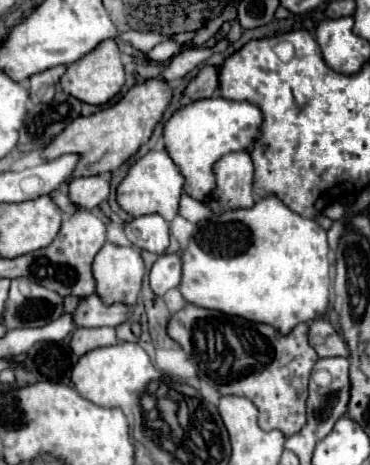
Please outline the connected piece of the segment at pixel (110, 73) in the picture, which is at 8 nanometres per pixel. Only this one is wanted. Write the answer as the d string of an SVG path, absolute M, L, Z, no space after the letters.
M105 39L103 43L99 43L99 47L95 47L91 53L87 53L85 57L81 57L73 65L69 65L65 75L61 77L63 91L89 105L109 103L121 91L123 83L125 83L125 71L123 71L123 63L121 63L121 53L113 39Z

